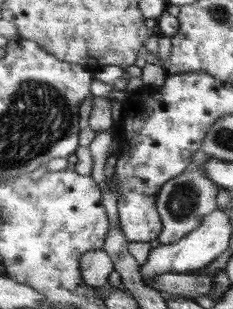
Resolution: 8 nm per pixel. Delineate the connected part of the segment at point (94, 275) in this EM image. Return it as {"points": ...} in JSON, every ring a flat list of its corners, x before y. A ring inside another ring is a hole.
{"points":[[95,249,82,256,82,273,92,287,108,286,111,272,116,270,114,260,105,249]]}

